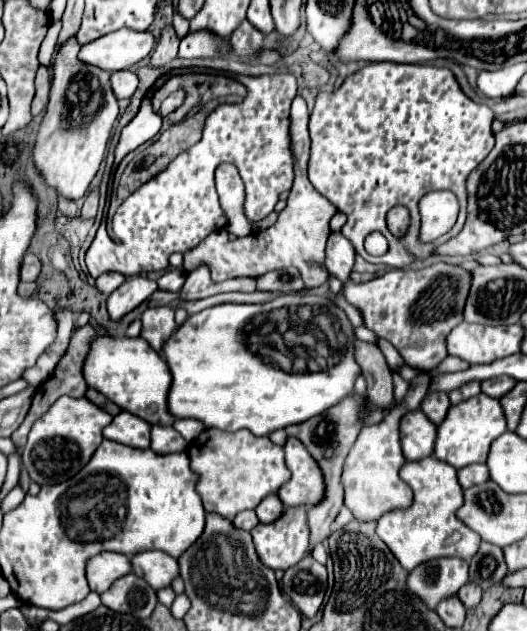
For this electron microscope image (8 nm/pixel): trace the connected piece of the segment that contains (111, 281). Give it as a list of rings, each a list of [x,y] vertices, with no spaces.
[[[105,272],[105,274],[101,274],[101,276],[95,280],[95,286],[97,286],[97,290],[99,290],[101,294],[109,296],[109,294],[111,294],[115,288],[119,288],[123,282],[125,282],[125,276],[123,276],[123,274],[119,274],[119,272]]]

